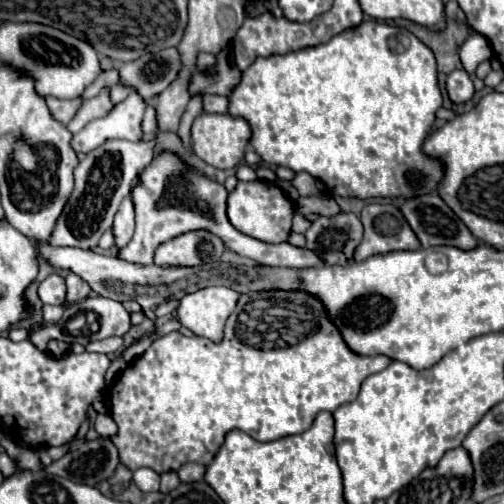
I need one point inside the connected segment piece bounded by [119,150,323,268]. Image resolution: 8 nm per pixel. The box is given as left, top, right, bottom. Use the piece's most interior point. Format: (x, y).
(172, 198)

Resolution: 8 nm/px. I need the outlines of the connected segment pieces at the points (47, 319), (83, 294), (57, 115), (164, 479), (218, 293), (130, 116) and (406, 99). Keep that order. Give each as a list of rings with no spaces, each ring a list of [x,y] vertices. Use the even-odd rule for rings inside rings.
[[[44,305],[43,306],[43,323],[55,323],[61,319],[63,315],[63,306]]]
[[[75,274],[65,276],[65,284],[67,284],[67,294],[65,294],[65,304],[63,306],[81,302],[81,300],[85,300],[91,294],[91,288]]]
[[[47,98],[47,108],[51,112],[51,116],[63,124],[69,124],[75,114],[77,114],[77,108],[81,106],[81,98],[73,98],[73,100],[57,100],[57,98]]]
[[[165,472],[165,474],[161,474],[161,488],[159,488],[159,492],[167,494],[167,492],[171,492],[177,486],[179,486],[177,472]]]
[[[211,286],[187,294],[177,308],[177,320],[195,336],[211,342],[223,340],[223,326],[239,300],[239,292],[225,286]]]
[[[137,92],[129,94],[123,102],[115,104],[107,116],[91,120],[77,134],[73,134],[73,150],[77,154],[89,154],[107,140],[117,140],[117,138],[127,138],[133,142],[141,140],[143,138],[141,120],[145,106],[147,102],[141,100]]]
[[[365,20],[361,26],[333,36],[333,40],[329,40],[327,44],[303,48],[297,52],[289,52],[285,56],[257,58],[255,64],[251,64],[243,72],[239,86],[229,96],[229,102],[231,102],[229,114],[245,118],[249,122],[249,126],[253,130],[251,146],[263,158],[263,162],[275,164],[275,166],[285,166],[285,168],[295,170],[295,172],[309,172],[313,178],[321,180],[333,196],[359,198],[359,200],[367,200],[367,198],[401,198],[401,200],[407,200],[413,196],[437,194],[437,190],[445,178],[443,164],[437,158],[431,158],[431,156],[421,152],[421,146],[423,146],[423,142],[425,142],[425,138],[431,132],[431,126],[435,122],[435,112],[443,106],[443,94],[441,94],[439,82],[437,82],[437,62],[435,62],[433,50],[429,46],[425,46],[421,40],[417,40],[409,30],[389,26],[383,22],[375,22],[375,20]]]

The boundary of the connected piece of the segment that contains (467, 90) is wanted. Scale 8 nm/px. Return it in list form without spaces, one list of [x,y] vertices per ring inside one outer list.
[[[453,70],[447,78],[447,94],[453,104],[461,106],[475,96],[473,82],[465,70]]]

